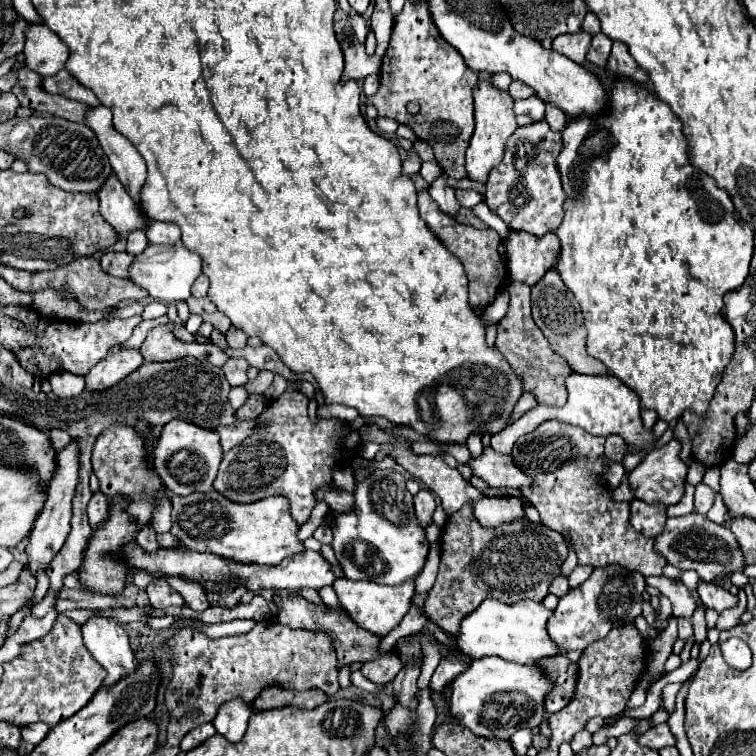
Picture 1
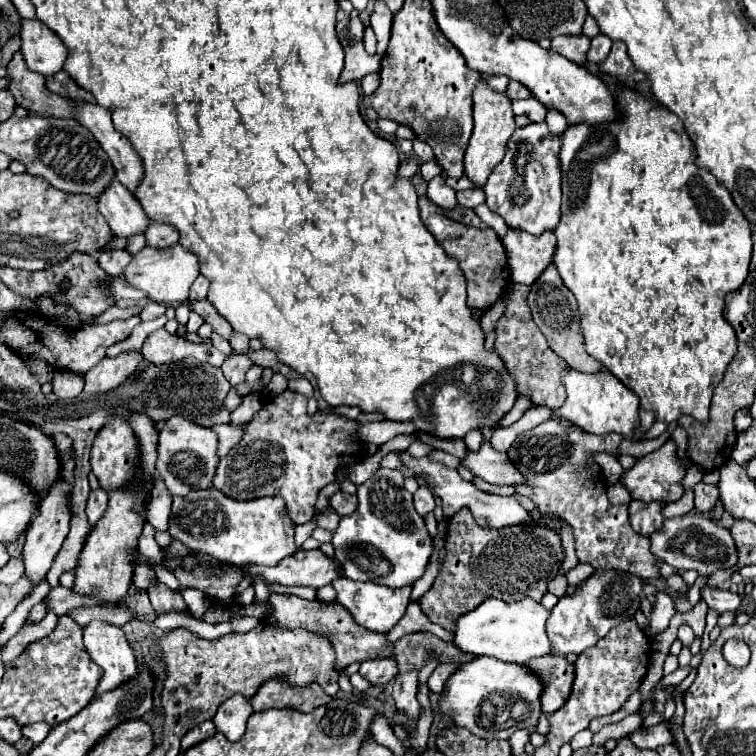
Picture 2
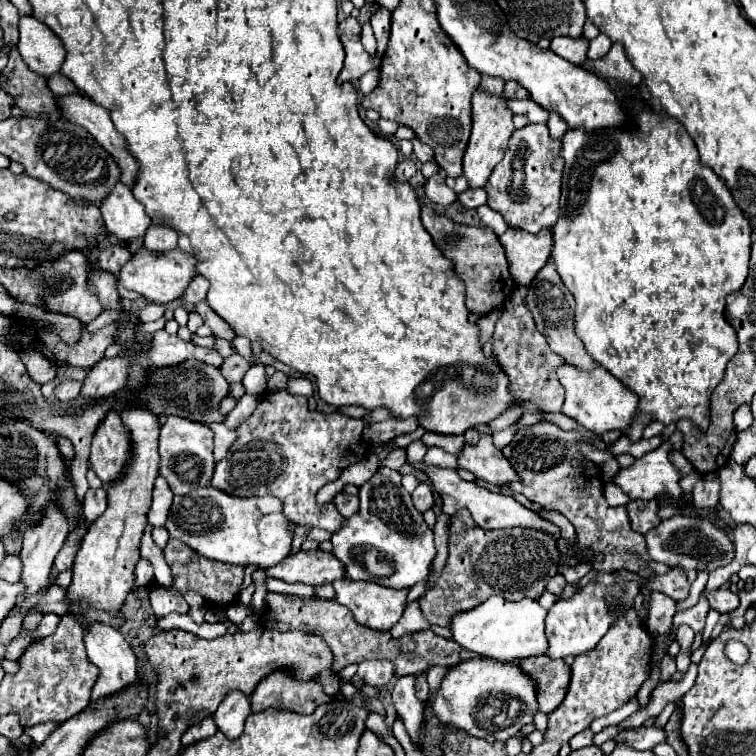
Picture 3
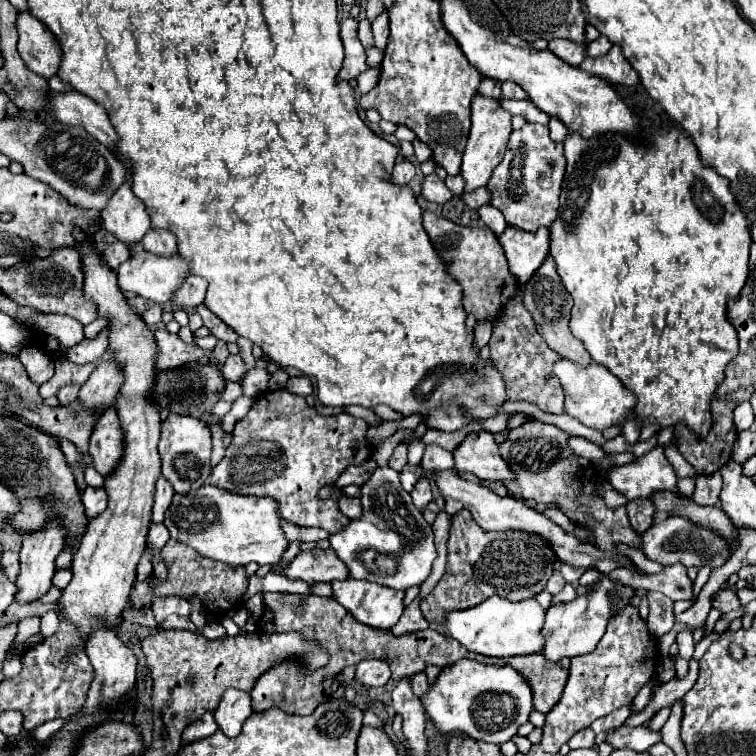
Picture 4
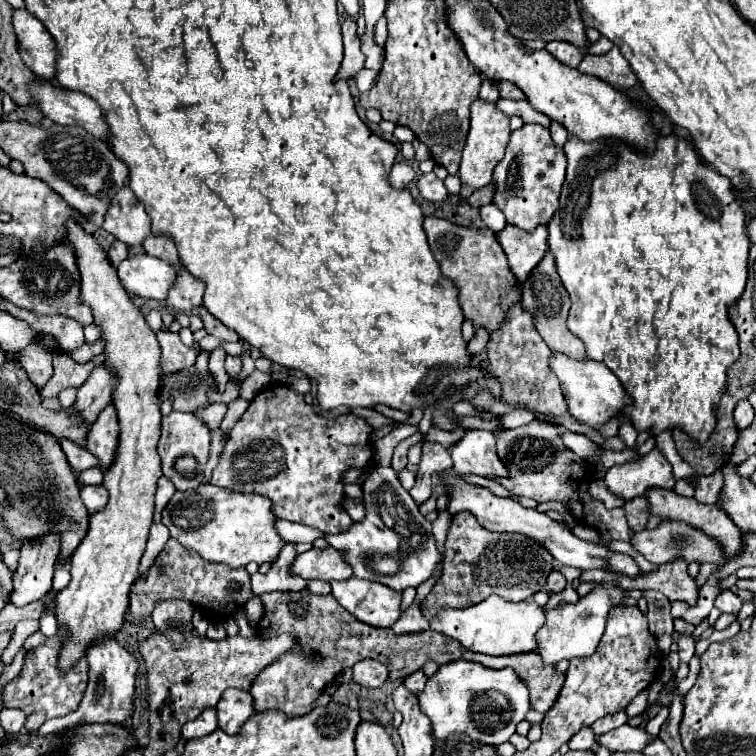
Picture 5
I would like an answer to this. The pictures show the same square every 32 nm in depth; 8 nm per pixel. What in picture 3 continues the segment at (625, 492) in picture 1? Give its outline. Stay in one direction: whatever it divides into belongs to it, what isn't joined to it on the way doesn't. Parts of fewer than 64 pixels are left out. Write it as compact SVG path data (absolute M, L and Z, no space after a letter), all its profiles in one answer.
M612 482L604 484L604 498L610 506L624 506L624 504L630 502L630 498L618 486L614 486Z

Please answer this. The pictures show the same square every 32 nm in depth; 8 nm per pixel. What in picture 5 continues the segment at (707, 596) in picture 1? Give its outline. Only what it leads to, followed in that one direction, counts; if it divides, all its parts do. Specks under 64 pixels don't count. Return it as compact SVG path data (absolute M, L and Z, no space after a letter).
M722 592L722 594L718 594L714 606L718 606L722 612L738 614L740 608L742 608L742 600L734 592Z

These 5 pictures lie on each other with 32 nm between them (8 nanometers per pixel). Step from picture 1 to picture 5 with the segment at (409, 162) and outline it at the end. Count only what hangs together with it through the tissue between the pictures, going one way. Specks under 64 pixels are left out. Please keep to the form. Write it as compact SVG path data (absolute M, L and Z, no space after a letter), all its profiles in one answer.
M400 162L400 164L394 164L394 168L392 168L388 180L390 180L390 186L392 186L392 188L402 190L402 188L406 188L406 186L410 184L412 178L414 178L412 166L406 164L406 162Z

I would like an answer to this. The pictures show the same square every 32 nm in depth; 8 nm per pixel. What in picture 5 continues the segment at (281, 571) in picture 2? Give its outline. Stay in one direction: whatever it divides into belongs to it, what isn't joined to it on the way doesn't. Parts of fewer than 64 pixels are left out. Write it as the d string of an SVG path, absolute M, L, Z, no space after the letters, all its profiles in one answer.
M326 546L322 550L312 548L304 554L298 554L292 572L302 576L304 580L316 578L316 580L346 580L352 576L352 566L348 566L346 558L340 554L340 550Z

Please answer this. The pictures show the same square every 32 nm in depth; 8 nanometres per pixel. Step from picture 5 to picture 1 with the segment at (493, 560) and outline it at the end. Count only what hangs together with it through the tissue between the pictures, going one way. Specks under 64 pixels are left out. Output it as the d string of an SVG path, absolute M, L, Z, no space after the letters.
M464 506L444 524L440 572L424 600L424 614L442 630L456 636L460 620L486 598L496 598L506 604L524 598L542 602L550 582L560 574L566 556L568 550L562 534L544 524L520 520L520 524L484 528L472 516L472 508Z

